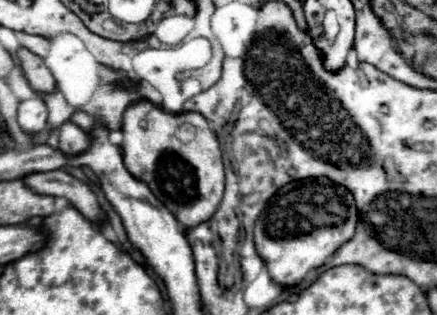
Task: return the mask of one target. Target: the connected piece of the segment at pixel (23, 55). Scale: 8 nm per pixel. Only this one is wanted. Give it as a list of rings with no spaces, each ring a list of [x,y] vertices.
[[[18,48],[18,58],[22,62],[24,76],[34,92],[54,92],[56,84],[52,78],[52,72],[46,68],[44,60],[26,48]]]

